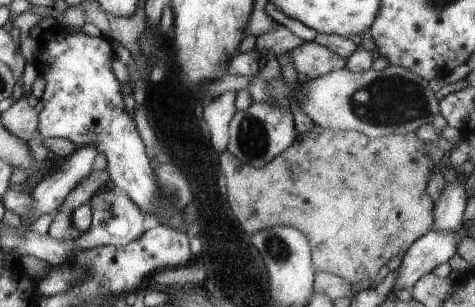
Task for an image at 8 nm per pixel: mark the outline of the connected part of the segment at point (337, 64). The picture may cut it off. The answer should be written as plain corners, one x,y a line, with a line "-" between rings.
315,42
301,43
288,56
291,58
291,69
298,75
307,75
310,80
327,75
331,71
345,69
347,59
335,55
327,47

